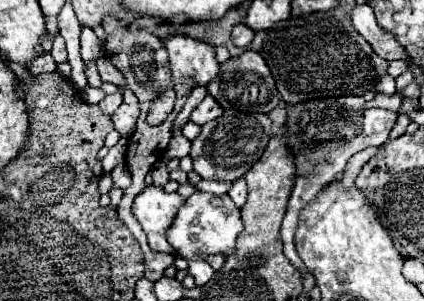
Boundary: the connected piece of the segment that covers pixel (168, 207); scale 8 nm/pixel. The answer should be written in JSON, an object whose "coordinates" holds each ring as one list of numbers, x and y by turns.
{"coordinates":[[146,187,132,205,132,213,148,235,148,243,154,251,174,253,166,241,166,229,174,221,178,207,184,203,180,193,166,193,162,187]]}

